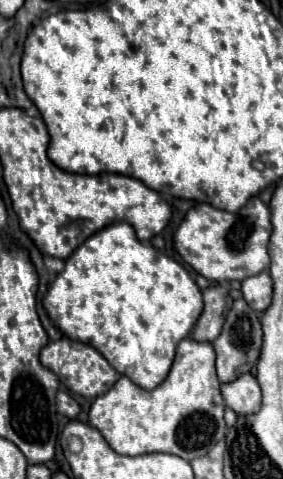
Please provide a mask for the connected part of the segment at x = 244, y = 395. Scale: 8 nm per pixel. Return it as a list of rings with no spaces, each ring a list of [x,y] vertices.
[[[243,374],[233,384],[223,384],[221,394],[225,400],[225,406],[235,410],[239,416],[251,416],[257,414],[261,408],[261,388],[253,374]]]

